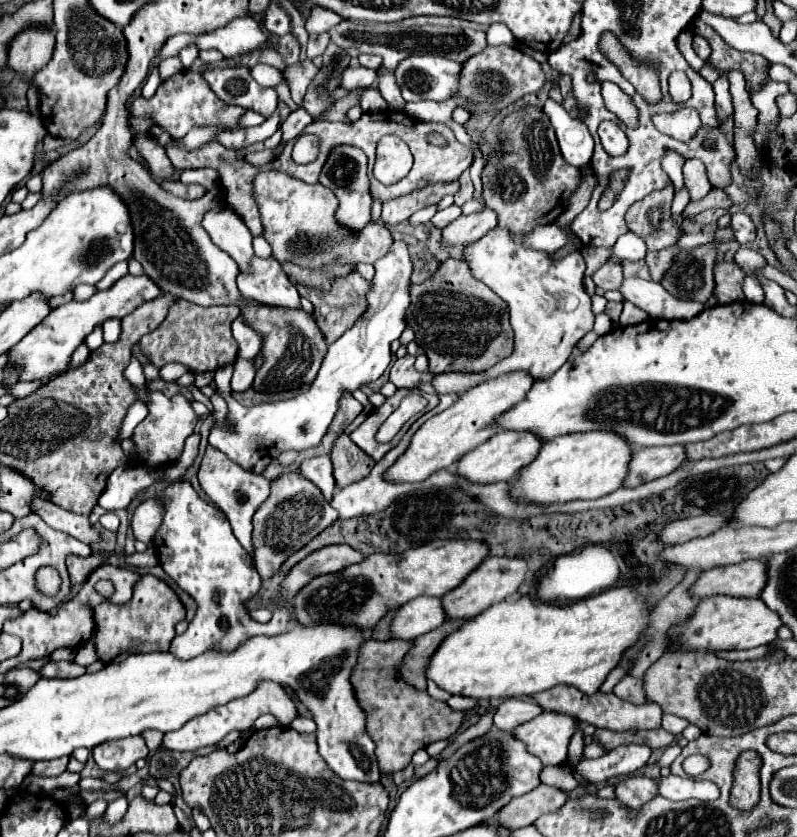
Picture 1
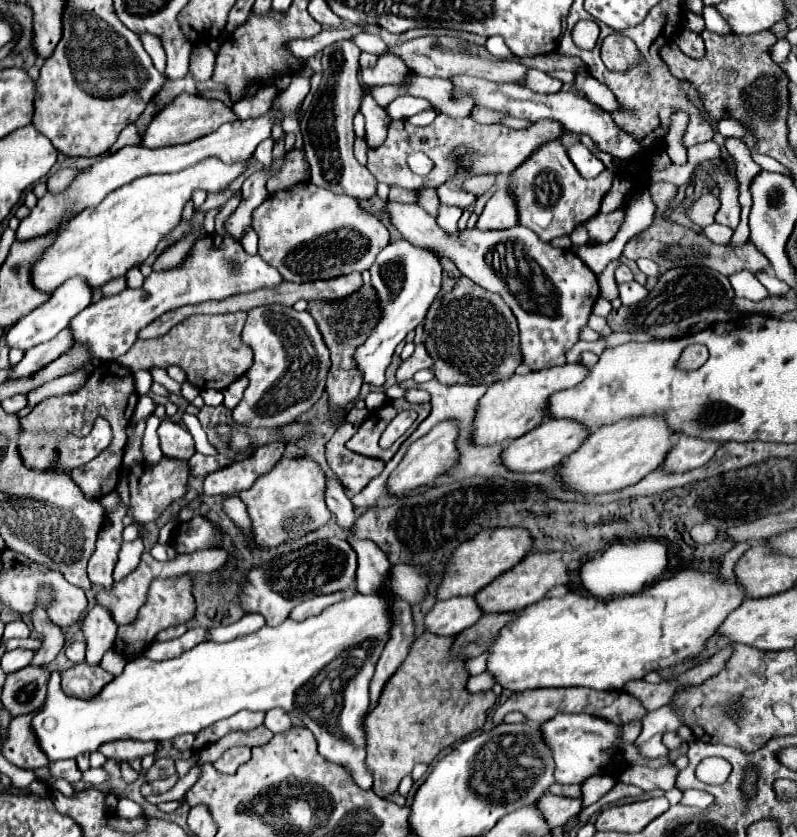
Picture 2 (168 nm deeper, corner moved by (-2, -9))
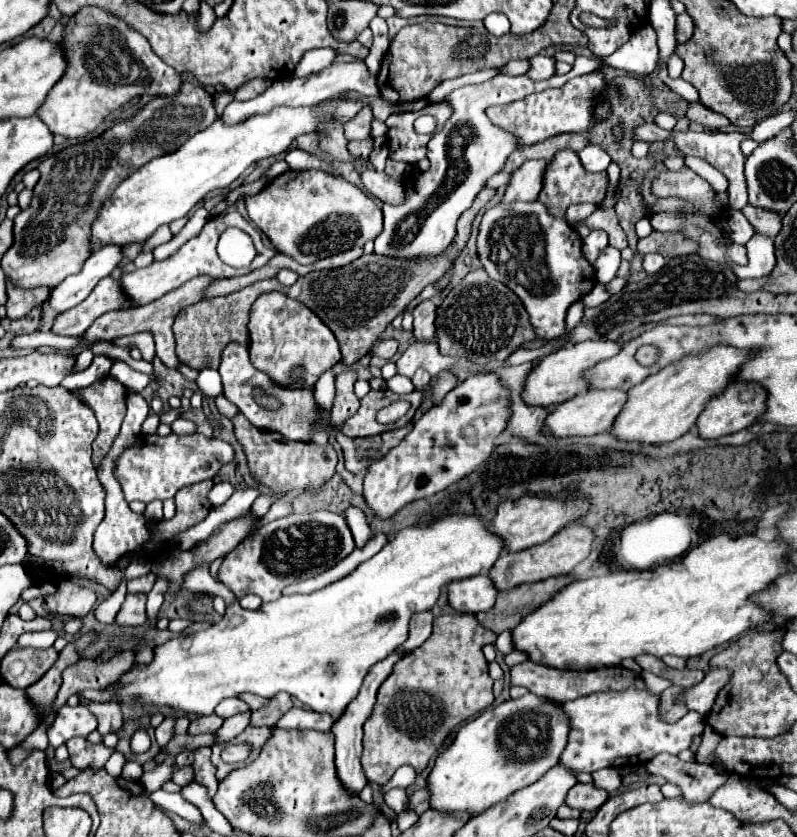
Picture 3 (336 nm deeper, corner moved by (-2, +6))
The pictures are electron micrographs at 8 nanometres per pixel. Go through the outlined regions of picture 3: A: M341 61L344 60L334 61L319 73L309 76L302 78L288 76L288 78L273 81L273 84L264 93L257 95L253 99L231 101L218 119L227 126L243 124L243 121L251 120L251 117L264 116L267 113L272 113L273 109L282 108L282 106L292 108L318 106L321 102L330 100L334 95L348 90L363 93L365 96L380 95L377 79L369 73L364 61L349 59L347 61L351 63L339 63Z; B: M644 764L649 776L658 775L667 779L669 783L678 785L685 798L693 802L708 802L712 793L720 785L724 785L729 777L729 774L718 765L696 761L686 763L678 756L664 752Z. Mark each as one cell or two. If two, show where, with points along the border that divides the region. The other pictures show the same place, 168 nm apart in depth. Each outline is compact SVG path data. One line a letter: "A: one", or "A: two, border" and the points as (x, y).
A: one
B: one

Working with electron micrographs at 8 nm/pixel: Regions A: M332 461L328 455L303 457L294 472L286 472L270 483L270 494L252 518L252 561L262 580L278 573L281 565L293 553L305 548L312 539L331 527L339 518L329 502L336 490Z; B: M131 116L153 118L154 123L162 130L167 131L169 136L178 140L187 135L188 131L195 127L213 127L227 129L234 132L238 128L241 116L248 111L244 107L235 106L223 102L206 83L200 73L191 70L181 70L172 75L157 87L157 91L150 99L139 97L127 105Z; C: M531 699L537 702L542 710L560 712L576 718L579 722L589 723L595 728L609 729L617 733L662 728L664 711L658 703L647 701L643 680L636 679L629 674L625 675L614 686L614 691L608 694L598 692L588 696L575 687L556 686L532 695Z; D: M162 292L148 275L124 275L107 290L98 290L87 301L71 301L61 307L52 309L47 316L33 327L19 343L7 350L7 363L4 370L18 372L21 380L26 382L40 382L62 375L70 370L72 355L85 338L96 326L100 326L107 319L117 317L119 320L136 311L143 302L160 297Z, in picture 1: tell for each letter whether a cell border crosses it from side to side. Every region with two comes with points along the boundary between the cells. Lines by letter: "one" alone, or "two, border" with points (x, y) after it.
A: two, border (297, 471), (310, 480), (328, 502)
B: one
C: two, border (612, 691), (619, 698), (631, 703), (639, 704), (647, 701)
D: one

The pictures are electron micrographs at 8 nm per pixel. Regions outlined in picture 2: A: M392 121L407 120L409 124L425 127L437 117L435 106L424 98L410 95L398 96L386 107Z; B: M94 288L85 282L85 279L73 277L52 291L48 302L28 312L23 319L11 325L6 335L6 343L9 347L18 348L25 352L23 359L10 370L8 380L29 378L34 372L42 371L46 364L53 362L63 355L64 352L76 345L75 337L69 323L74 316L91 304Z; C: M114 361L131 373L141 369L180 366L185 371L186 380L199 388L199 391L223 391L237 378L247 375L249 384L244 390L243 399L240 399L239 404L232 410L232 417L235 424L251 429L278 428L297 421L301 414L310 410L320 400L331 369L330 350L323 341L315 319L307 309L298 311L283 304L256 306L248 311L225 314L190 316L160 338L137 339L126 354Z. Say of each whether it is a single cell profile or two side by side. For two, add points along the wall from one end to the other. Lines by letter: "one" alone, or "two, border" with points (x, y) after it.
A: two, border (435, 110), (426, 109), (411, 115), (407, 120)
B: two, border (67, 328), (65, 327), (51, 339), (38, 343), (24, 351)
C: two, border (248, 311), (240, 334), (253, 356), (246, 374)

